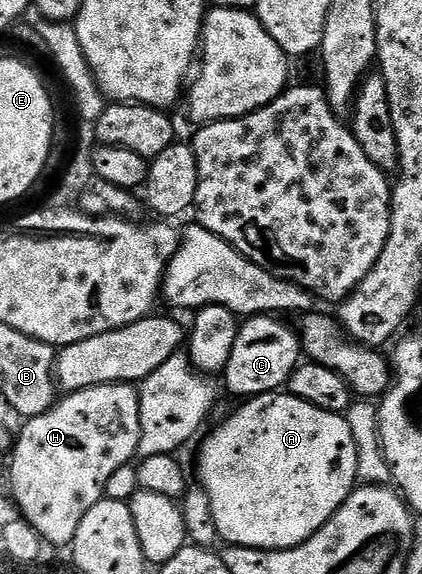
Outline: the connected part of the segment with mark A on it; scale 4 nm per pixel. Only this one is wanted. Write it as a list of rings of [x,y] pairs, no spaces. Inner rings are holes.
[[[287,390],[277,392],[266,392],[260,396],[252,396],[244,399],[243,404],[224,424],[219,424],[211,433],[208,431],[202,437],[203,445],[199,448],[199,480],[198,483],[209,496],[209,506],[213,508],[213,522],[217,522],[220,541],[228,545],[236,544],[246,548],[264,548],[266,552],[280,552],[282,548],[296,548],[298,544],[303,544],[329,518],[333,518],[335,511],[349,499],[351,493],[357,487],[359,475],[357,474],[357,442],[353,442],[353,430],[349,426],[346,415],[337,412],[327,412],[319,409],[297,396],[292,396]]]

